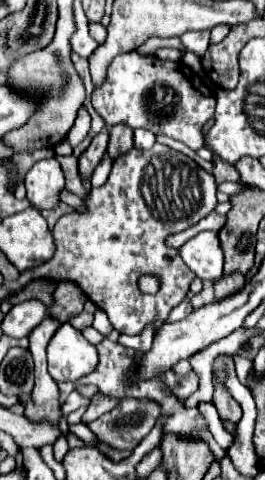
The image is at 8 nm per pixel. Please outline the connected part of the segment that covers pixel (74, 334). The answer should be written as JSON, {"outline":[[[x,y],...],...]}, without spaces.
{"outline":[[[62,324],[48,344],[48,372],[56,382],[76,382],[98,366],[98,352],[80,330]]]}

